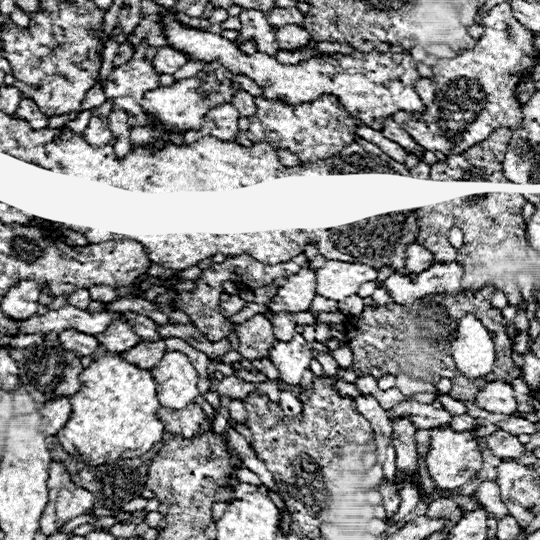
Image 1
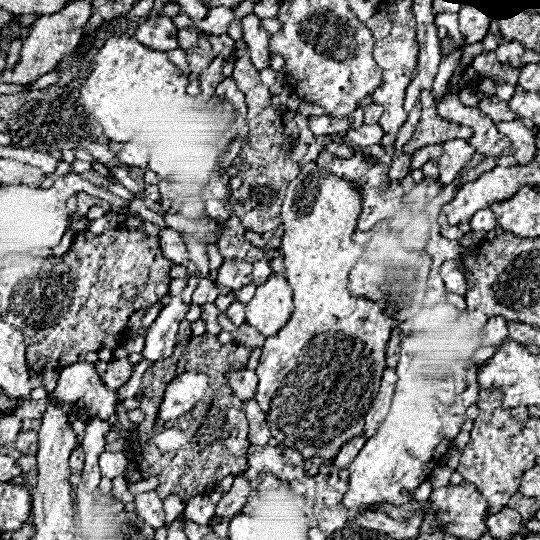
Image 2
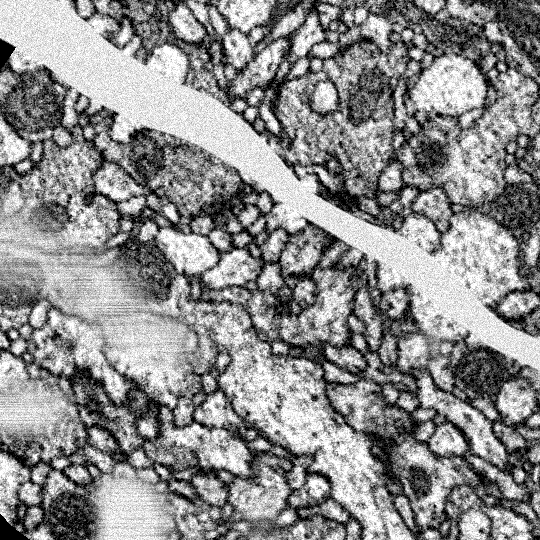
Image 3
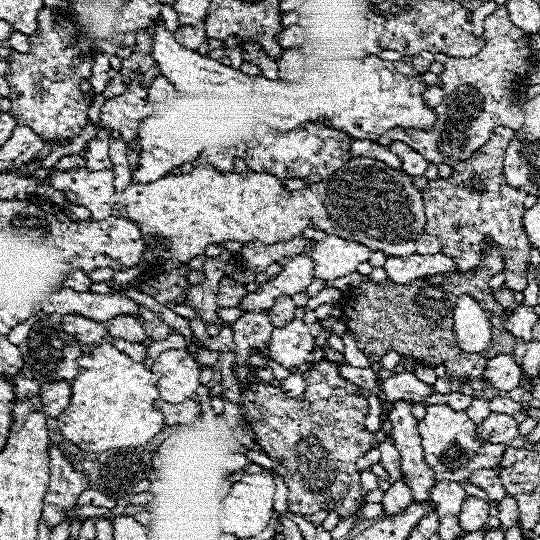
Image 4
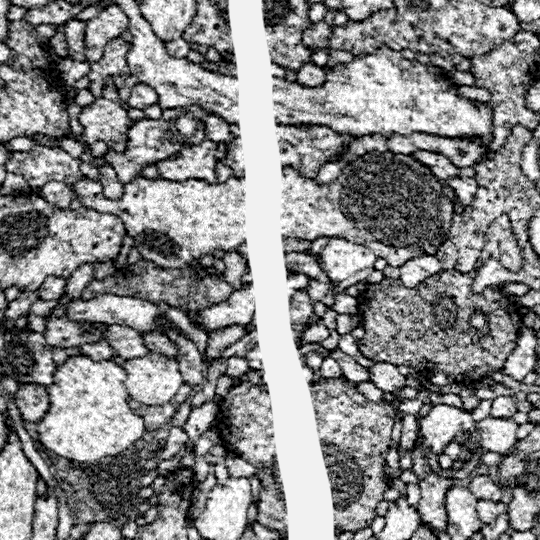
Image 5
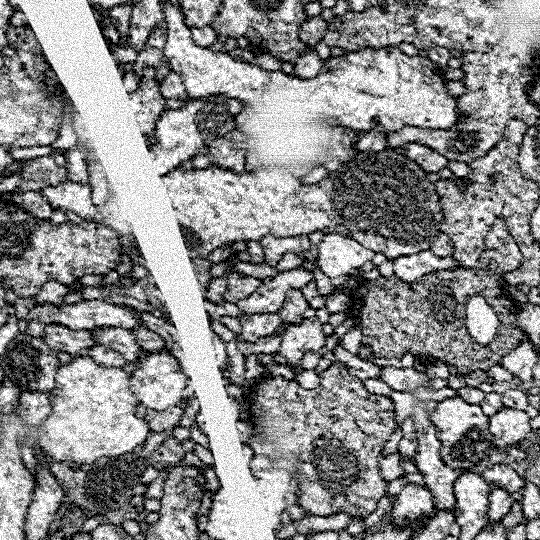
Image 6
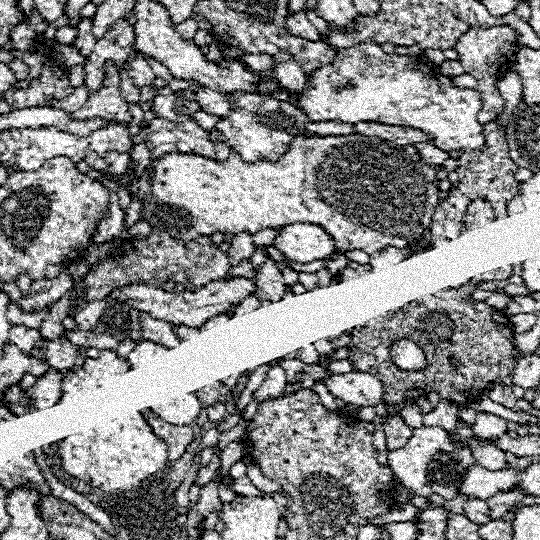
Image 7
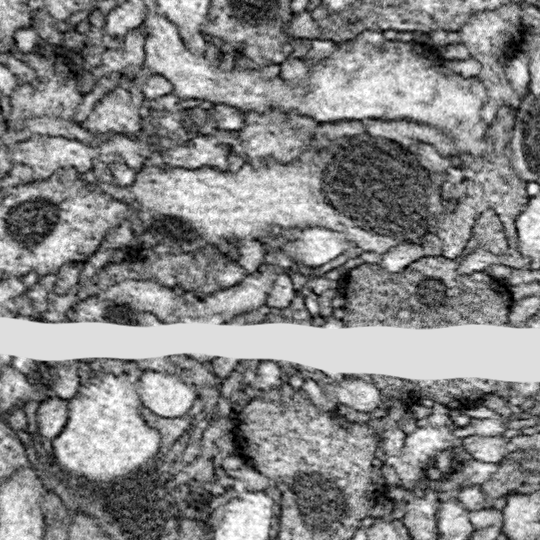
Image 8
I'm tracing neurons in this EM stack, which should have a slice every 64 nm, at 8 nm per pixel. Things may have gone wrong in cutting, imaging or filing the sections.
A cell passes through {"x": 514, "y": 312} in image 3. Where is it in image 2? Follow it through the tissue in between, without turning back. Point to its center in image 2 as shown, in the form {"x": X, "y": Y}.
{"x": 159, "y": 33}

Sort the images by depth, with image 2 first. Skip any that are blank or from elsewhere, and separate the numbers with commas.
2, 7, 8, 5, 6, 4, 1, 3

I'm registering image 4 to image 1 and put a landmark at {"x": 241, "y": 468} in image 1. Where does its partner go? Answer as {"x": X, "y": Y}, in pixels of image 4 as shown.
{"x": 242, "y": 451}

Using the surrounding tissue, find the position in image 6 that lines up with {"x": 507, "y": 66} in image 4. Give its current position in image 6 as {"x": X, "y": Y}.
{"x": 520, "y": 61}

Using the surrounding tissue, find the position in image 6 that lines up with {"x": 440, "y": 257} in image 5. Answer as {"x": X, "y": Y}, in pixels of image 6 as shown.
{"x": 436, "y": 255}

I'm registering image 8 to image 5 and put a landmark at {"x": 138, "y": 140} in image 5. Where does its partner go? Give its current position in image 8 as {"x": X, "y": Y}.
{"x": 151, "y": 129}

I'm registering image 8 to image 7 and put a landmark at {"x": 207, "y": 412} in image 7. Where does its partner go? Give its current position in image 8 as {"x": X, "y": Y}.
{"x": 199, "y": 404}

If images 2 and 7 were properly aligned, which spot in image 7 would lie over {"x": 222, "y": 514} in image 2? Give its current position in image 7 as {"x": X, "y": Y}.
{"x": 522, "y": 303}

